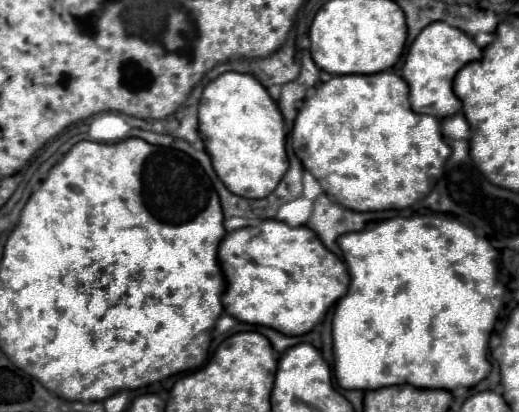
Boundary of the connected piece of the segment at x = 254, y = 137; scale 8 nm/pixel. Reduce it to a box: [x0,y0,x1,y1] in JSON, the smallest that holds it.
[198,72,287,198]

